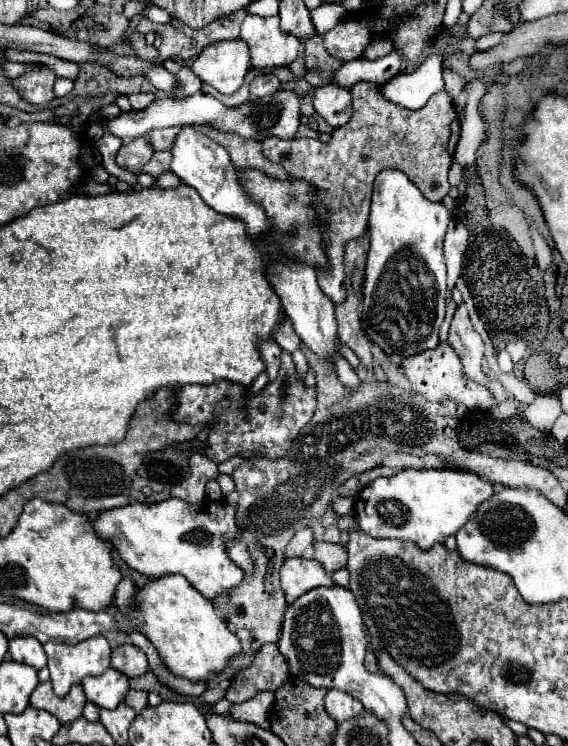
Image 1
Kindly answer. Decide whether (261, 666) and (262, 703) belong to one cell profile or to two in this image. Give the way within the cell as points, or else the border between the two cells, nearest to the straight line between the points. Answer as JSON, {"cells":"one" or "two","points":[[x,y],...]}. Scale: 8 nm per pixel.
{"cells":"two","points":[[233,704],[247,701],[248,699],[255,697],[256,693],[260,693],[260,691],[269,691],[275,693]]}

